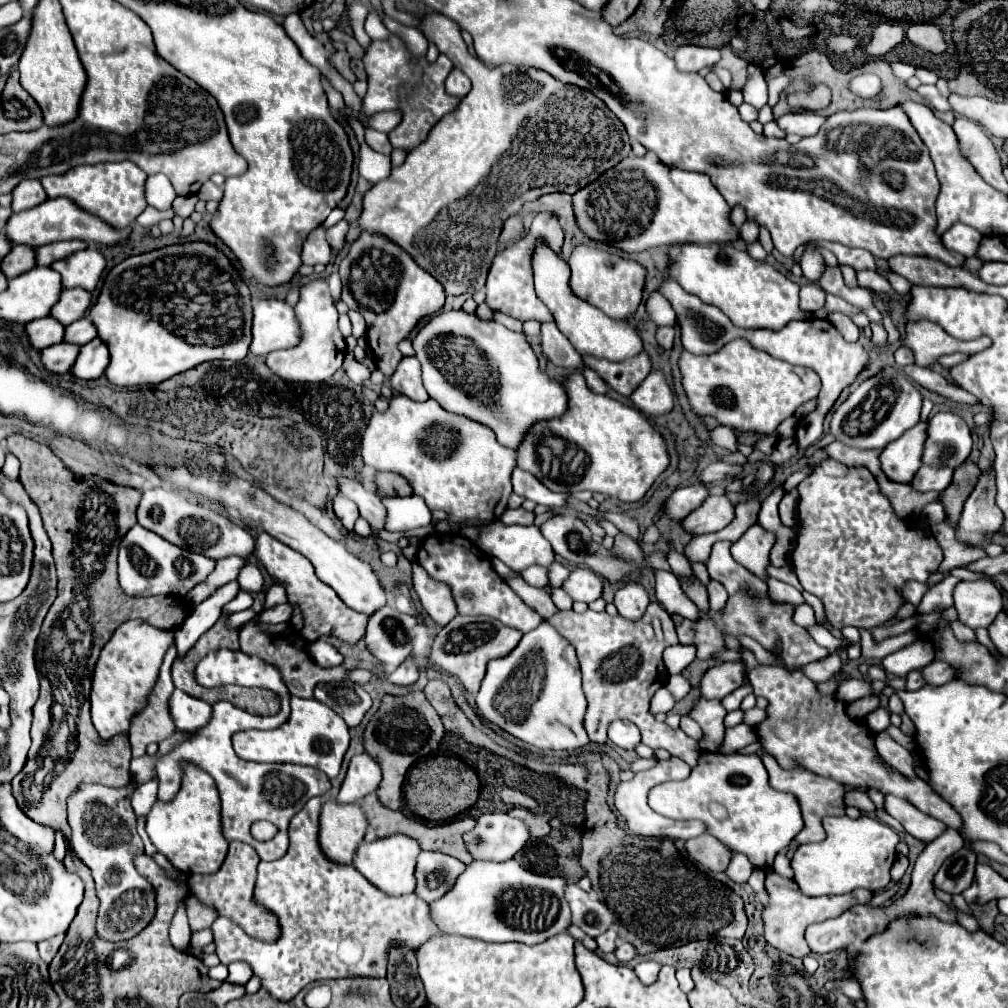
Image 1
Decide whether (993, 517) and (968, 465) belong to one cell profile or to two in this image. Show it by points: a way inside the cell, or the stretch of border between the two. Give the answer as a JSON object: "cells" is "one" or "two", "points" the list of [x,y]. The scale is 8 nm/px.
{"cells":"two","points":[[956,526],[960,520],[965,502],[973,493],[982,471]]}

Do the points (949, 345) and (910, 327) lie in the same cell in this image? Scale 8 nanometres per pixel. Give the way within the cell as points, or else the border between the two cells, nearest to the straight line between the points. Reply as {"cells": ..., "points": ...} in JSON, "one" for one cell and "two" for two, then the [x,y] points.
{"cells":"one","points":[[933,350]]}

